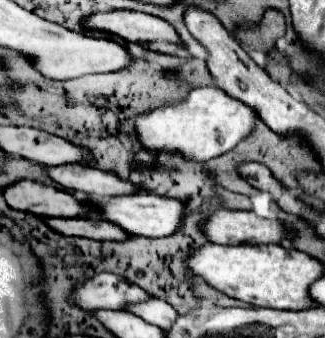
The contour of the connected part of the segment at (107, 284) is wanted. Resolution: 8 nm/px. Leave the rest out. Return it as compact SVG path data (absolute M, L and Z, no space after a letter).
M107 272L83 280L73 290L73 296L69 296L69 300L83 310L95 310L95 308L117 310L127 302L143 302L149 298L151 296L139 286Z

